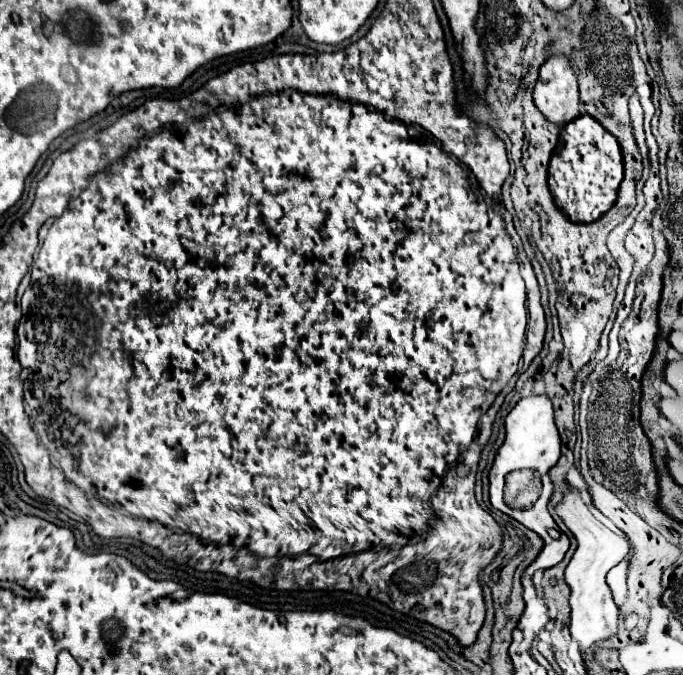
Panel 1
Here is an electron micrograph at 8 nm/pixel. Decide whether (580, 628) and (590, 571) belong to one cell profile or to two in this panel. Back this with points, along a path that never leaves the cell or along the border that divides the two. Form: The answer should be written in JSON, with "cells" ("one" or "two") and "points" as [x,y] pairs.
{"cells":"one","points":[[586,600]]}

